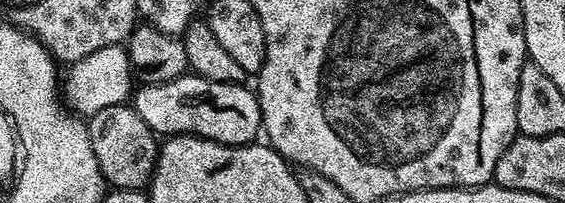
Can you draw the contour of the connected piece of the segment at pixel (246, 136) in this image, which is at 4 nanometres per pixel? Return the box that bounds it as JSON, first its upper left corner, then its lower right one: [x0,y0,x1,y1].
[132,75,262,145]

